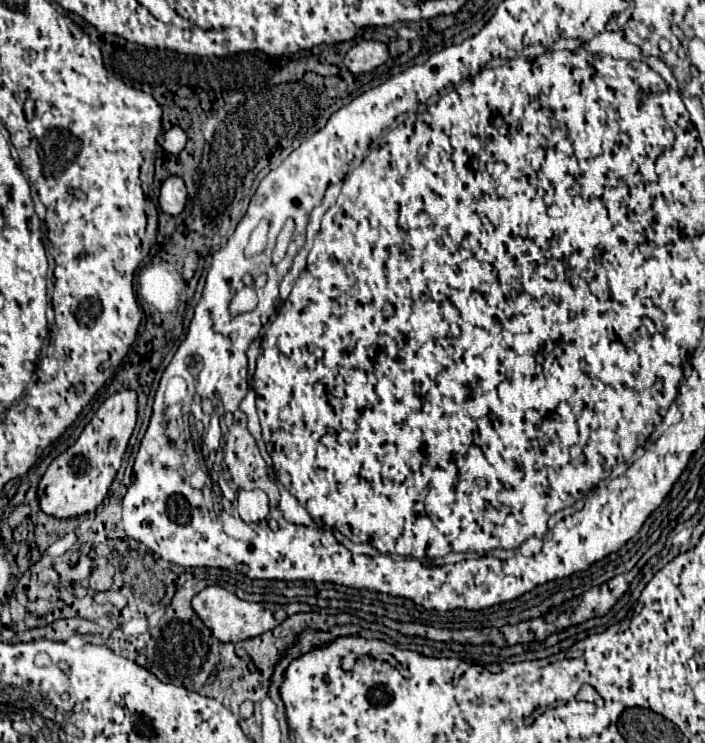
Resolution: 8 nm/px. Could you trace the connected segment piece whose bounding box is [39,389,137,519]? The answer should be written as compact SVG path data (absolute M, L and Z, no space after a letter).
M123 389L113 397L105 399L105 403L99 407L89 425L83 429L75 445L61 453L45 471L39 485L41 509L59 519L95 511L95 507L105 499L121 467L123 453L127 449L135 425L137 425L137 391Z

